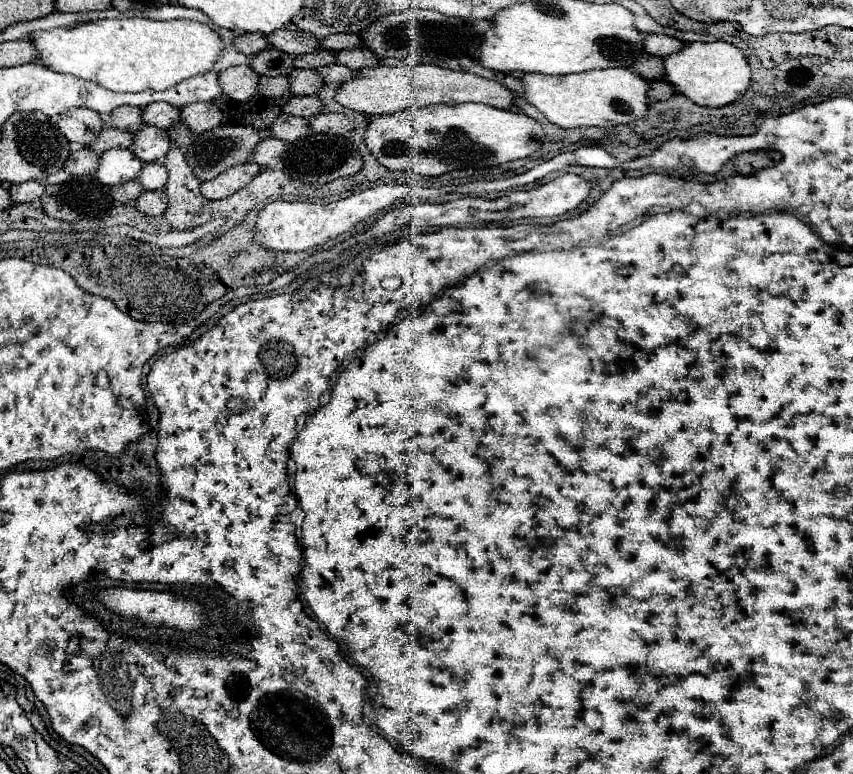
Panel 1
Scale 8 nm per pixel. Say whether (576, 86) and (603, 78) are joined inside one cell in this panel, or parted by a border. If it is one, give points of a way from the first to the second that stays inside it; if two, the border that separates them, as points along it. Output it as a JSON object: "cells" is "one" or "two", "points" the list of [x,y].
{"cells":"one","points":[[590,86]]}

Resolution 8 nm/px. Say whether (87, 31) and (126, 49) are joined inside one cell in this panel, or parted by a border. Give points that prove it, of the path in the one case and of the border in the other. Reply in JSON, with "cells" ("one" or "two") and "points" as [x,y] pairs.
{"cells":"one","points":[[107,45]]}

